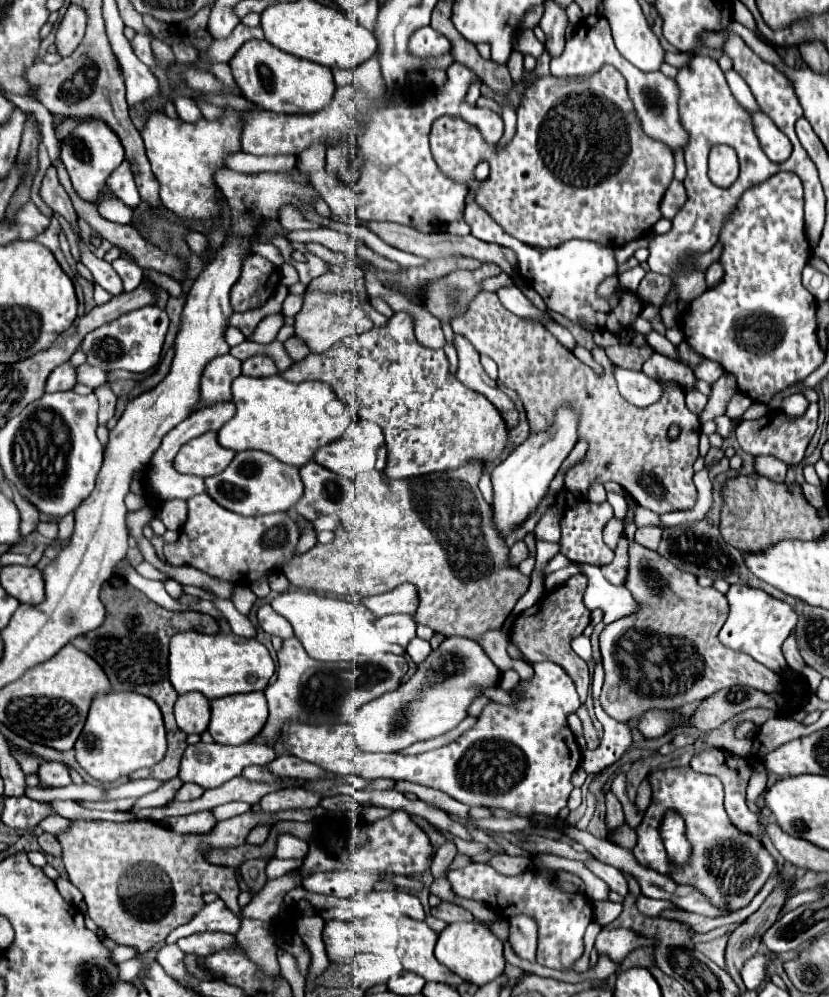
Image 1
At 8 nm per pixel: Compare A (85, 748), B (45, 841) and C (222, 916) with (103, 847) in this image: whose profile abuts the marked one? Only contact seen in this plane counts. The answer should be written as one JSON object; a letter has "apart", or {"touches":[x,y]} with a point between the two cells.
{"A":"apart","B":{"touches":[59,844]},"C":{"touches":[231,912]}}

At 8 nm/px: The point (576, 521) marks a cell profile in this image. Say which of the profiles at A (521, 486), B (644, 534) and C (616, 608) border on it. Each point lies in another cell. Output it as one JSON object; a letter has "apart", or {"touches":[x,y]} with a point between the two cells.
{"A":"apart","B":"apart","C":{"touches":[589,564]}}

